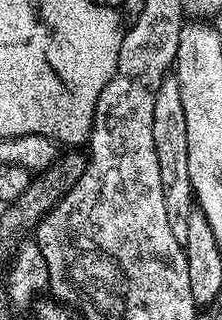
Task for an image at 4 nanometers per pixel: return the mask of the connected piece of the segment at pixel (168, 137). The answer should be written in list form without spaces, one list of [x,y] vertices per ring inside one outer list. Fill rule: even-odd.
[[[168,74],[165,76],[160,82],[160,90],[156,90],[156,106],[152,109],[152,142],[156,142],[156,162],[160,162],[160,182],[164,186],[164,206],[168,206],[168,226],[172,226],[172,235],[176,238],[176,242],[185,245],[188,238],[188,218],[196,211],[196,201],[192,182],[188,178],[188,129],[184,123],[184,106],[180,103],[180,82],[177,75]]]

